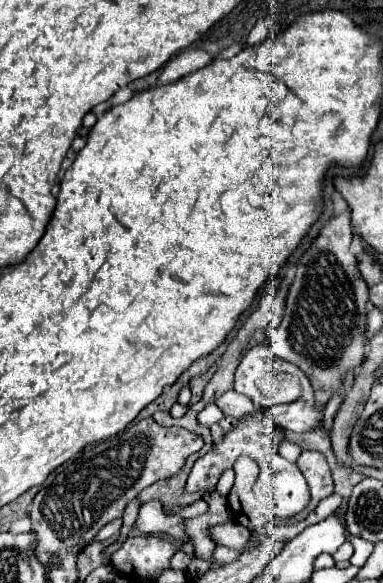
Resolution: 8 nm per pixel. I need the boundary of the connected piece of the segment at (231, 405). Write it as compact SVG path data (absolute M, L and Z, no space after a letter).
M234 389L232 391L226 391L224 395L220 395L218 401L216 401L216 405L222 409L222 413L226 417L232 417L234 421L240 421L240 419L256 413L254 403L246 395L236 393Z

